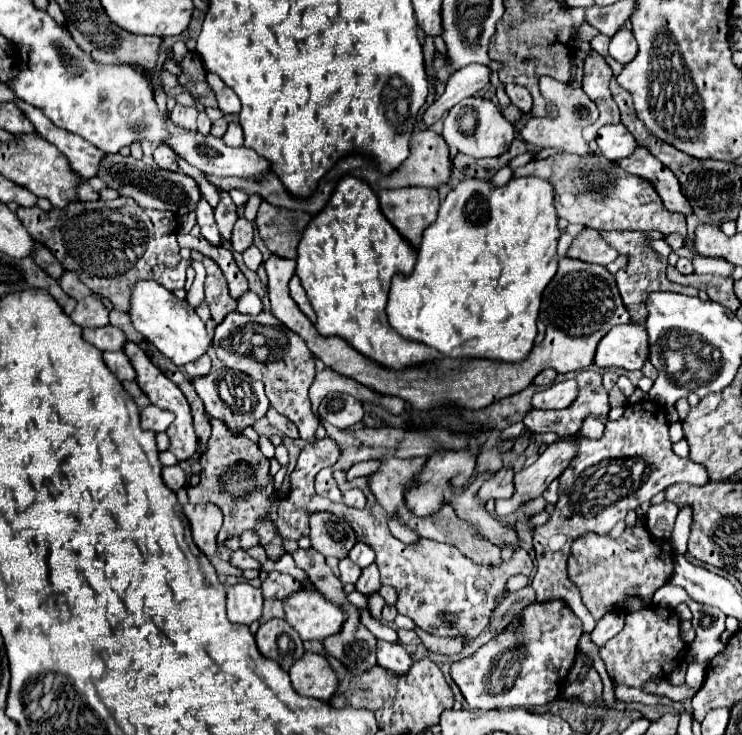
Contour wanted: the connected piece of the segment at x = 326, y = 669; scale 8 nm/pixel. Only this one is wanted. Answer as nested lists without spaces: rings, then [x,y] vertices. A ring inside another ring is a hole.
[[[306,652],[302,660],[296,660],[290,668],[292,688],[300,696],[310,696],[316,700],[328,700],[336,690],[336,676],[326,658],[314,652]]]

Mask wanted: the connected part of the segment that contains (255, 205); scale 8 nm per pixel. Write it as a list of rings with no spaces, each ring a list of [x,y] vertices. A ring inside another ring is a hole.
[[[257,194],[249,197],[243,214],[244,218],[246,218],[248,222],[254,222],[260,206],[260,202],[262,202],[262,200],[260,200],[260,196]]]

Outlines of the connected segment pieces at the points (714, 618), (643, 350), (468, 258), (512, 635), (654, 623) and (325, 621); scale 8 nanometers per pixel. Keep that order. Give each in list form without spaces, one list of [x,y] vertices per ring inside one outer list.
[[[694,614],[692,624],[696,628],[696,640],[690,644],[690,650],[694,654],[696,664],[708,664],[716,654],[724,650],[724,644],[720,640],[726,614]]]
[[[644,324],[614,326],[598,344],[594,364],[600,368],[618,366],[624,370],[640,370],[648,360],[648,332]]]
[[[528,176],[528,178],[512,178],[504,186],[494,186],[490,180],[466,180],[458,182],[454,188],[450,188],[448,196],[440,204],[438,218],[436,222],[426,228],[422,244],[418,248],[418,258],[414,272],[410,276],[394,276],[392,288],[390,288],[390,298],[388,298],[388,322],[392,328],[414,342],[422,342],[430,348],[440,350],[448,358],[464,358],[464,356],[478,356],[478,358],[488,358],[488,360],[504,360],[504,362],[518,362],[528,356],[528,352],[534,346],[534,336],[536,336],[536,318],[540,310],[540,298],[542,290],[548,286],[548,282],[554,278],[556,268],[558,268],[558,256],[556,256],[556,246],[558,246],[560,230],[558,230],[558,214],[554,208],[554,188],[548,180]]]
[[[562,600],[552,602],[534,602],[526,606],[520,612],[520,624],[512,632],[500,632],[496,638],[492,638],[488,644],[478,648],[472,656],[454,662],[450,668],[450,676],[454,684],[460,688],[464,700],[472,710],[506,710],[506,708],[532,708],[532,706],[544,706],[558,698],[560,688],[564,686],[570,668],[578,654],[578,640],[582,636],[582,622]]]
[[[648,606],[626,614],[624,628],[612,640],[608,640],[598,654],[604,660],[610,678],[626,686],[642,688],[650,680],[666,678],[686,658],[686,644],[680,638],[678,612],[674,608]]]
[[[298,590],[286,598],[286,622],[302,640],[324,640],[338,634],[344,624],[344,612],[328,602],[320,592]]]

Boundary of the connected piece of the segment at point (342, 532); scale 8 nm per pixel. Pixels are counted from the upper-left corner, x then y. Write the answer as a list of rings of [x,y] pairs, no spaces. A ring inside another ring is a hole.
[[[318,512],[310,518],[310,540],[320,554],[336,556],[338,560],[346,558],[356,544],[352,526],[330,512]]]

